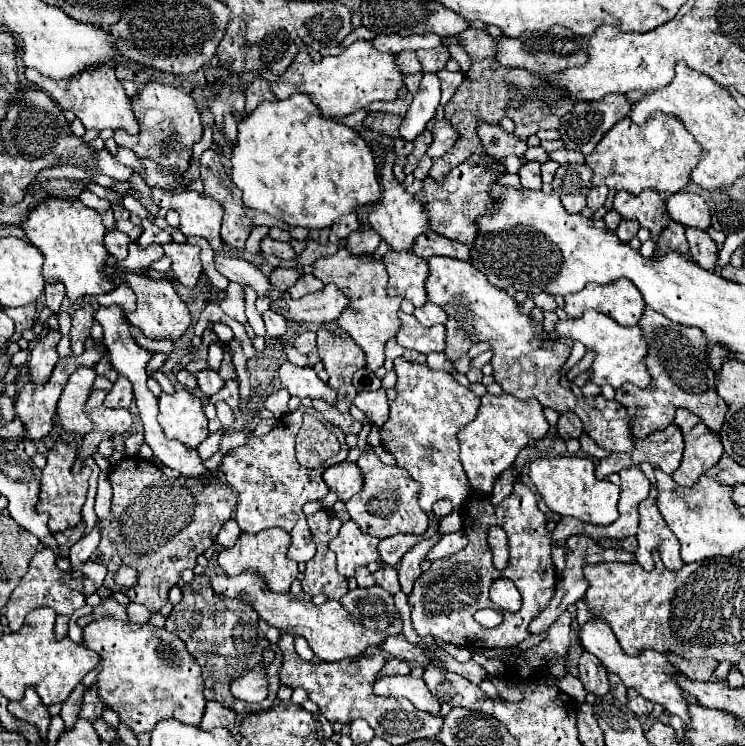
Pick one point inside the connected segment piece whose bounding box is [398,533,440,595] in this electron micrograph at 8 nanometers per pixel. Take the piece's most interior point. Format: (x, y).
(409, 571)

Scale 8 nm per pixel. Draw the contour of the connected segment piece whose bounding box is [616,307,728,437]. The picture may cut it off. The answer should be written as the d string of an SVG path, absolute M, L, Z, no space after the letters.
M650 307L644 311L640 327L644 331L644 339L648 341L646 365L652 375L652 385L640 389L625 383L616 389L616 399L628 407L634 419L634 437L648 437L654 431L666 429L672 423L678 407L696 413L706 423L706 427L710 427L714 433L720 433L728 409L722 397L716 393L716 375L708 367L704 333L696 327L682 327L680 323L670 321Z

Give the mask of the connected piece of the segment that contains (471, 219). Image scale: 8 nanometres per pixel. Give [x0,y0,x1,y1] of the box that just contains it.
[416,155,506,245]

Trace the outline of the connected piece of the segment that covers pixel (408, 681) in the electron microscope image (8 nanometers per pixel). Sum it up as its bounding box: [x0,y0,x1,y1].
[374,675,440,715]

